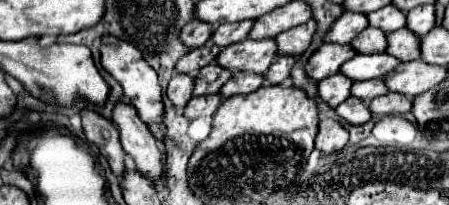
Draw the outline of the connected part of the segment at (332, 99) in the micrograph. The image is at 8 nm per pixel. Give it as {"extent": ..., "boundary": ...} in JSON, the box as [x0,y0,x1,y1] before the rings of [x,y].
{"extent":[319,73,353,107],"boundary":[[[335,73],[319,81],[319,97],[331,107],[337,107],[351,95],[351,85],[353,81],[349,81],[349,77],[345,77],[343,73]]]}

